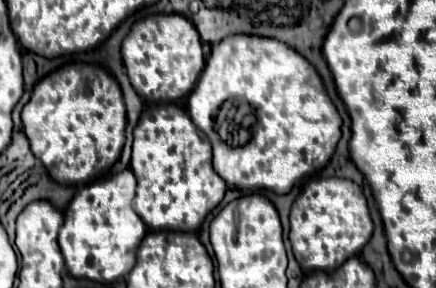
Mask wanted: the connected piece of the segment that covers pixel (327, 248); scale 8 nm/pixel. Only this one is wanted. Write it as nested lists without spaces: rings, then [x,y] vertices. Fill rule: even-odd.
[[[314,178],[310,180],[290,210],[290,244],[294,258],[302,270],[336,270],[348,258],[358,256],[372,236],[374,224],[366,198],[358,184],[346,178]]]

